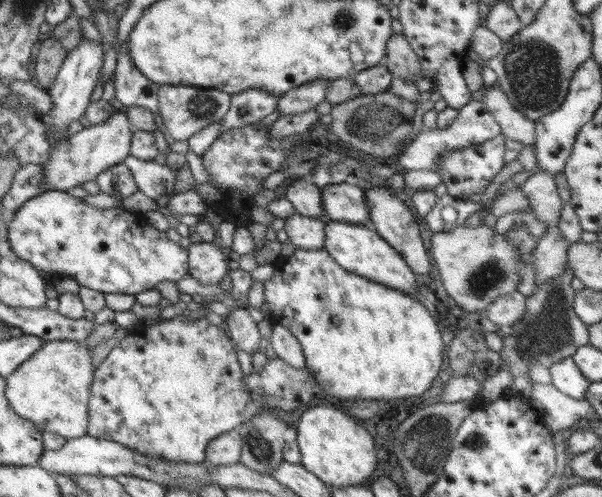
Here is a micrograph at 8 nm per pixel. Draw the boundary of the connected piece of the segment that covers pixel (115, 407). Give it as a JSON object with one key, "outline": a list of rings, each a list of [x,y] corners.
{"outline":[[[177,315],[153,325],[137,323],[94,369],[87,435],[120,443],[147,457],[170,462],[207,463],[207,444],[215,437],[235,430],[260,410],[260,405],[251,399],[244,386],[244,373],[232,342],[224,325],[213,325],[204,317],[187,319]]]}

